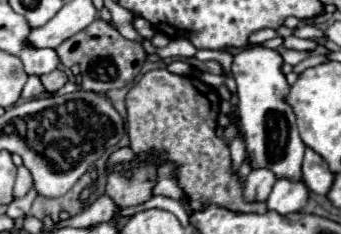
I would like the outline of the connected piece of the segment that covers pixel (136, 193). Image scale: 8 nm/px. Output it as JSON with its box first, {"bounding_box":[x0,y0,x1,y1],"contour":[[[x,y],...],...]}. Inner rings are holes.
{"bounding_box":[105,166,155,206],"contour":[[[133,166],[133,178],[125,180],[121,174],[109,174],[105,194],[115,200],[117,206],[135,206],[151,198],[151,188],[155,184],[155,166]]]}

